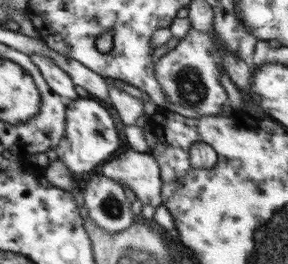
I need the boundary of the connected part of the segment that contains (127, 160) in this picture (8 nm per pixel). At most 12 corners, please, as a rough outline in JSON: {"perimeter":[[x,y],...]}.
{"perimeter":[[130,149],[100,172],[143,205],[164,205],[164,169],[155,153]]}

